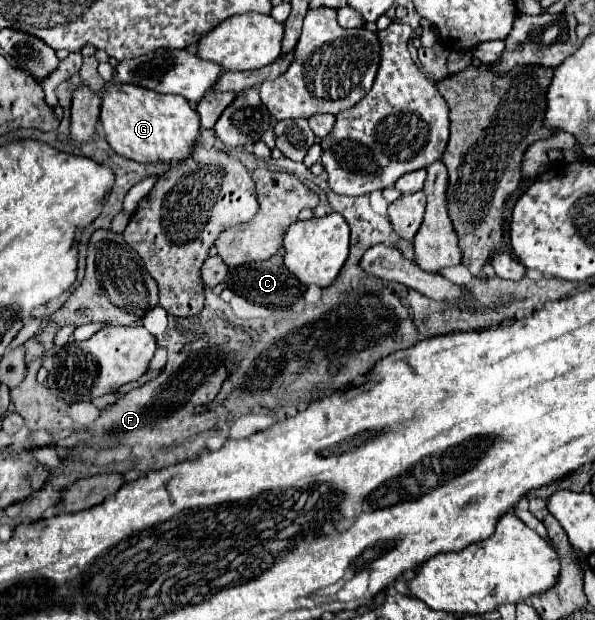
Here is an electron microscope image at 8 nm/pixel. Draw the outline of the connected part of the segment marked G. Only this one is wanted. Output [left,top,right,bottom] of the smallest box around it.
[100,84,200,164]

